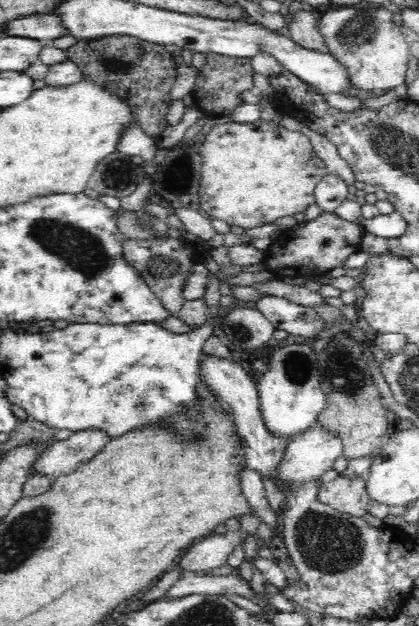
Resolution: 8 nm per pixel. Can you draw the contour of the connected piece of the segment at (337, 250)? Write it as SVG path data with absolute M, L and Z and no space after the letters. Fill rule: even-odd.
M323 212L312 221L297 223L281 230L265 250L263 264L268 271L281 279L288 273L296 280L308 275L319 276L333 268L341 267L351 254L361 251L361 243L365 236L367 232L361 223L344 220L334 212Z

